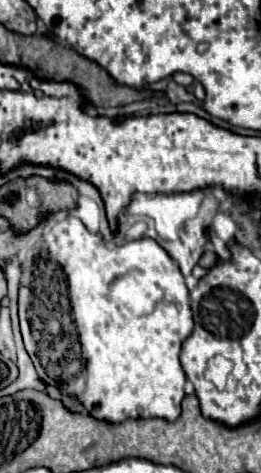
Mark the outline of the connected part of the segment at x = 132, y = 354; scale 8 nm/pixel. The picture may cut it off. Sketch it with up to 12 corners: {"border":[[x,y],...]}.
{"border":[[68,214],[28,249],[42,381],[110,423],[180,417],[194,327],[154,239]]}

